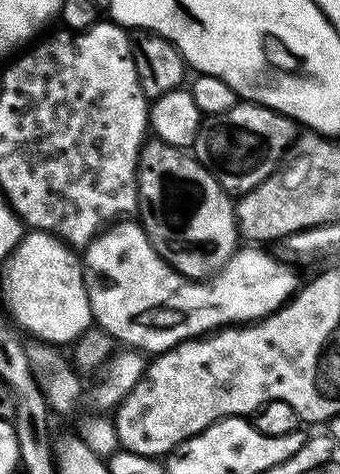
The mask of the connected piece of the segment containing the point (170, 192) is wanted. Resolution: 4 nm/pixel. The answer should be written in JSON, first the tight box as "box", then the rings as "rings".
{"box":[137,137,239,281],"rings":[[[156,137],[141,144],[137,158],[137,205],[139,222],[159,257],[166,259],[189,279],[204,281],[216,275],[238,250],[239,232],[234,200],[225,186],[188,150],[167,145]]]}

